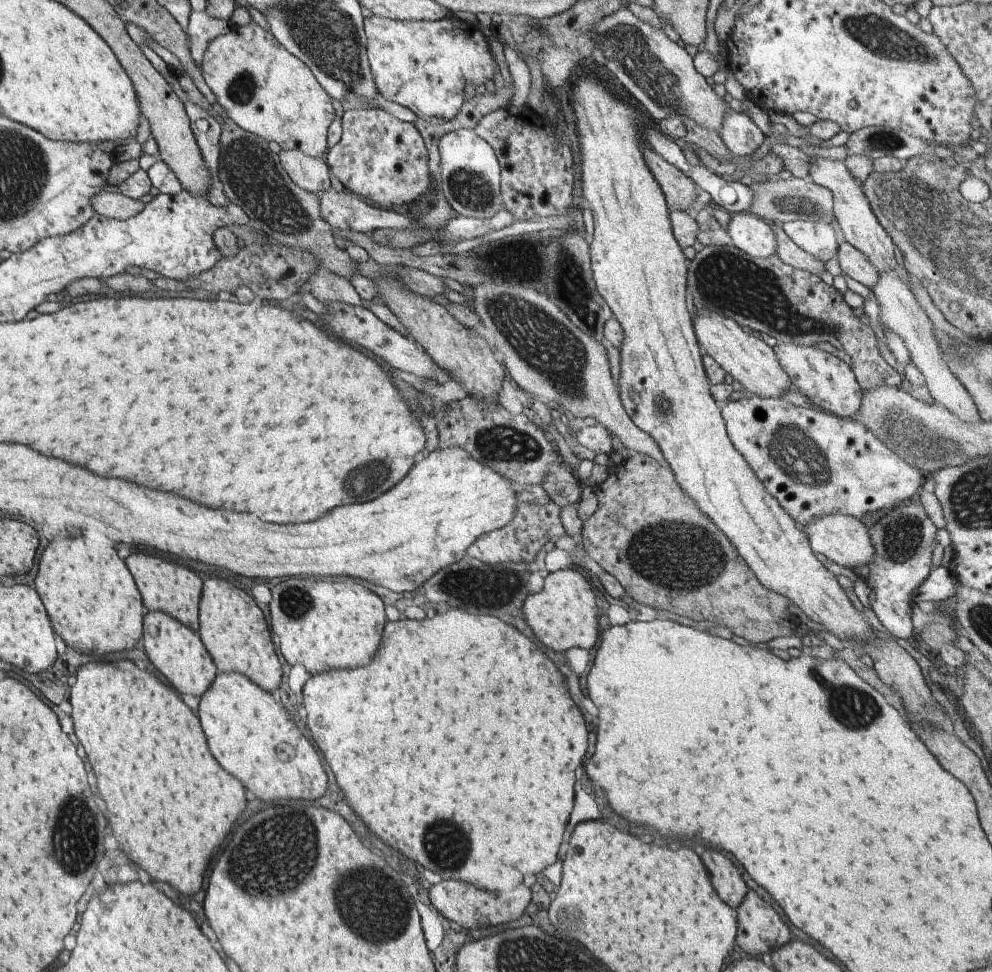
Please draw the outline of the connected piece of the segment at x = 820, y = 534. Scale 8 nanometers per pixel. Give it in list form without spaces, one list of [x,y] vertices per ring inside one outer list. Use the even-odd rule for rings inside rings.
[[[826,515],[816,518],[806,530],[811,549],[815,554],[824,554],[828,560],[856,571],[863,565],[869,565],[875,557],[875,548],[871,541],[869,528],[850,515]]]

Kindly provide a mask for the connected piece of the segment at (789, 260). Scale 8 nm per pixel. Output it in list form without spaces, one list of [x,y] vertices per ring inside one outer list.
[[[771,223],[770,226],[775,234],[777,242],[776,256],[780,257],[782,262],[793,266],[794,268],[816,273],[820,276],[820,272],[824,271],[824,263],[815,256],[802,250],[794,241],[784,232],[780,224]]]

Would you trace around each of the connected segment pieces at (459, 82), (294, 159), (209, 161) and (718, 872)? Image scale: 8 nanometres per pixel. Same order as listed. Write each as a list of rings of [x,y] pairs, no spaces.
[[[373,15],[365,20],[367,59],[377,92],[409,108],[433,125],[455,118],[464,104],[464,86],[480,86],[499,71],[480,26],[458,18],[437,21],[397,21]]]
[[[281,150],[279,159],[286,174],[302,190],[321,194],[332,188],[330,185],[331,170],[324,156],[310,157],[301,150]]]
[[[174,85],[174,90],[182,96],[189,111],[189,121],[193,122],[193,133],[196,135],[198,146],[204,155],[206,166],[213,176],[215,183],[218,182],[217,172],[219,171],[220,147],[219,138],[222,127],[212,116],[208,116],[208,112],[204,112],[202,108],[198,108],[196,104],[189,101],[188,95],[180,90],[180,86]]]
[[[706,850],[702,854],[702,862],[722,902],[730,908],[737,909],[749,891],[749,887],[742,879],[738,868],[734,866],[734,862],[726,856],[726,852],[718,852],[718,850]]]

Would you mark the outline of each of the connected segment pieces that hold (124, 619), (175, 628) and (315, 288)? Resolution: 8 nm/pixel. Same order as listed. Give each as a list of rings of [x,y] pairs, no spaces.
[[[81,532],[76,538],[60,536],[54,542],[49,542],[40,555],[33,586],[50,617],[53,631],[76,652],[84,652],[87,656],[114,654],[132,650],[142,639],[142,597],[133,574],[130,574],[126,558],[116,554],[111,539],[90,538],[90,534]]]
[[[150,611],[145,618],[145,637],[142,639],[150,662],[164,674],[180,696],[201,697],[217,678],[217,668],[206,650],[200,634],[162,611]]]
[[[320,270],[312,275],[308,283],[316,300],[323,303],[343,302],[354,306],[361,305],[362,299],[347,278]]]

